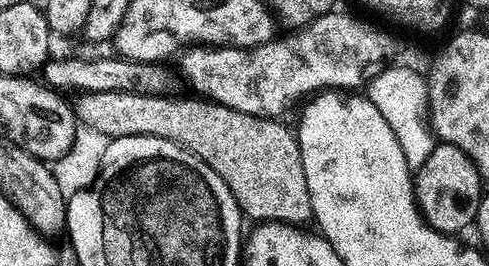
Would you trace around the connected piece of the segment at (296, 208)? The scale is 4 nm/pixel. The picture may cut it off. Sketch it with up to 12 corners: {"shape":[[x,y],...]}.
{"shape":[[84,91],[108,140],[193,153],[248,220],[312,218],[296,132],[206,97]]}

